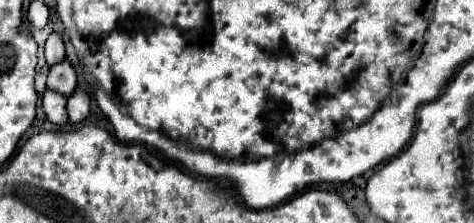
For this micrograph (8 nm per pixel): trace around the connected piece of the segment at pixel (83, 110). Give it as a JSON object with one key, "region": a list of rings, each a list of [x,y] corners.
{"region":[[[77,89],[71,97],[71,113],[69,113],[69,121],[71,123],[81,123],[83,119],[87,119],[89,115],[89,95],[83,89]]]}

